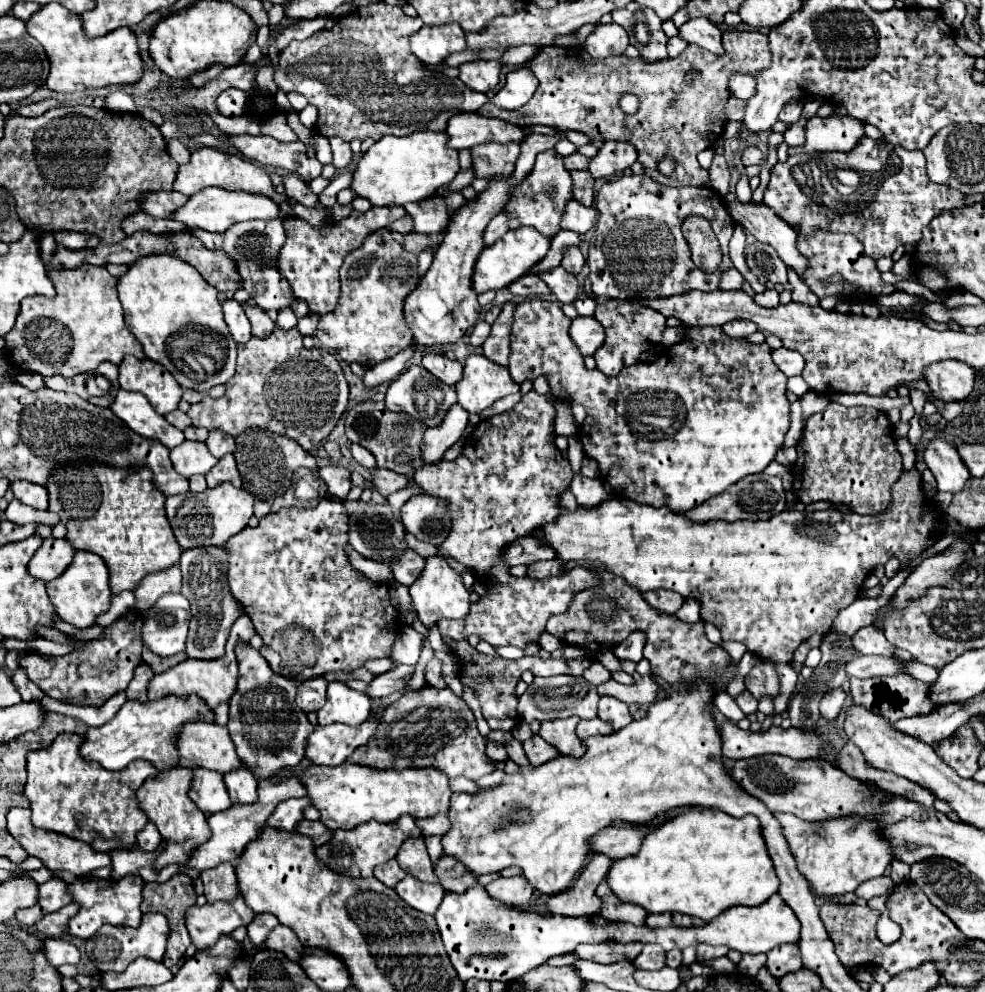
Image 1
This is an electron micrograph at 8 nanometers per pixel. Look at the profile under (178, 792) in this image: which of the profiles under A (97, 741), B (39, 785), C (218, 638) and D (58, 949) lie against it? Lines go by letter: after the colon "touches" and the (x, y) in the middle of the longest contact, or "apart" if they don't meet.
A: touches (167, 768)
B: touches (137, 797)
C: apart
D: apart

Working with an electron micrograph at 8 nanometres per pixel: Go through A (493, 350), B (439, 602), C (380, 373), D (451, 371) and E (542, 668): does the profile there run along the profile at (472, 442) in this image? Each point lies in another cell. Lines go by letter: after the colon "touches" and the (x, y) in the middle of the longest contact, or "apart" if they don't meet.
A: apart
B: touches (456, 618)
C: apart
D: apart
E: touches (456, 643)

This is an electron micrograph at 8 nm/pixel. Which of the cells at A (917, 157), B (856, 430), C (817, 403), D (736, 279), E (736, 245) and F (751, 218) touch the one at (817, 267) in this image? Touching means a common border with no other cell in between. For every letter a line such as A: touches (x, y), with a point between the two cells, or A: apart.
A: touches (843, 233)
B: apart
C: apart
D: apart
E: apart
F: touches (804, 255)

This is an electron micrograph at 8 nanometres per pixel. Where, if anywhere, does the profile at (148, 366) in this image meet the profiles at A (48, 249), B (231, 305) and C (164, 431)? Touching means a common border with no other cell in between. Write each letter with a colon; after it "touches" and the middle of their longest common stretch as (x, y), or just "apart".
A: touches (130, 355)
B: apart
C: touches (145, 398)

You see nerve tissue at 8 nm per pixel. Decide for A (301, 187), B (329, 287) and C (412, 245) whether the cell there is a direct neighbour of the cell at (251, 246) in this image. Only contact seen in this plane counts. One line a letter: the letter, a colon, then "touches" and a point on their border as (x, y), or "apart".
A: apart
B: touches (277, 261)
C: apart

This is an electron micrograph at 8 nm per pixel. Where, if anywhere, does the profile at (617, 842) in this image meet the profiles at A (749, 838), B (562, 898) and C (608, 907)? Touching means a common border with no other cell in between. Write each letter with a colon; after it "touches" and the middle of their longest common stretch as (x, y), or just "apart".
A: touches (638, 850)
B: touches (604, 853)
C: apart

